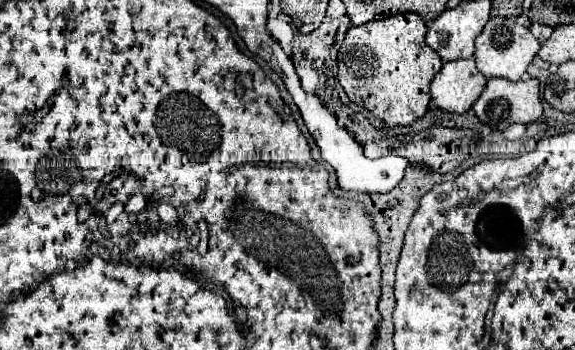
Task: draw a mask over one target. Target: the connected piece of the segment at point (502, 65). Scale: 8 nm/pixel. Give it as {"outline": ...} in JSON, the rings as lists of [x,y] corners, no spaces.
{"outline":[[[496,16],[496,18],[488,20],[488,24],[484,26],[484,30],[476,38],[474,58],[476,58],[478,70],[486,78],[500,76],[500,78],[508,78],[508,80],[516,82],[516,80],[520,80],[524,76],[526,68],[530,66],[530,62],[534,60],[534,56],[538,54],[538,50],[540,50],[540,42],[538,42],[538,38],[532,36],[530,28],[518,24],[512,18],[500,18],[500,16]]]}

